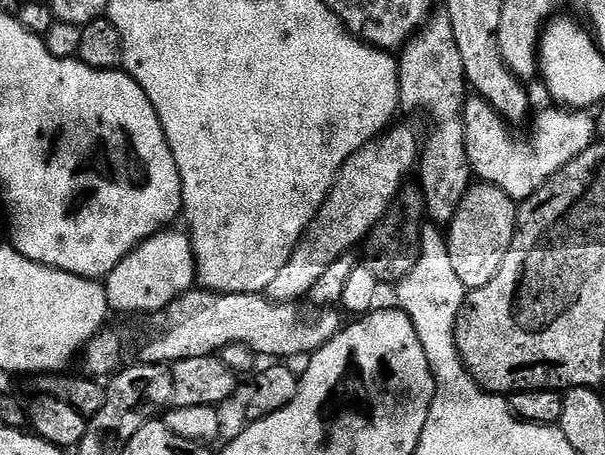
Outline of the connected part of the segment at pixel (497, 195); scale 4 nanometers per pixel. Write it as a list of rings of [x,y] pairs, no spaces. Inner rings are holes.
[[[487,184],[468,187],[462,204],[458,204],[458,212],[454,212],[454,220],[446,227],[450,260],[465,291],[490,284],[498,268],[502,268],[502,260],[506,260],[506,252],[510,252],[510,244],[514,240],[517,209],[517,202],[506,196],[502,188]]]

